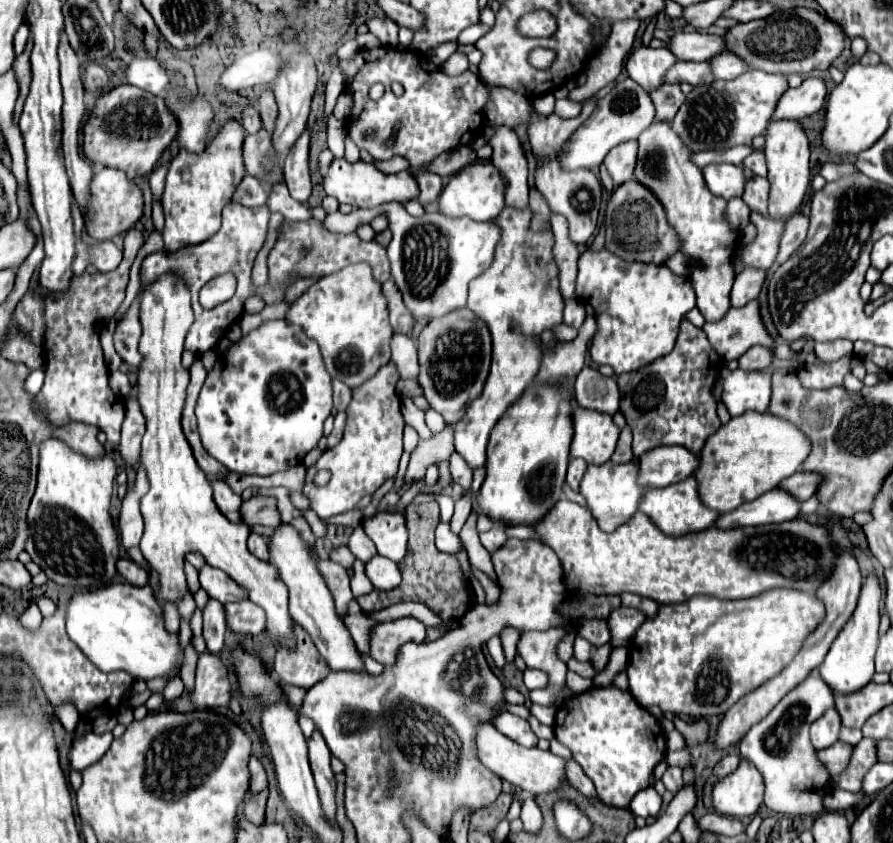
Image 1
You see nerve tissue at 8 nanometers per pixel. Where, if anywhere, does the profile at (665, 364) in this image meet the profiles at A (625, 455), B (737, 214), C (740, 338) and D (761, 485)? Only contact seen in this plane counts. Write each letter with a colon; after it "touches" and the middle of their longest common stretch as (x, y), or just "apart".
A: touches (631, 442)
B: apart
C: touches (716, 352)
D: touches (708, 437)

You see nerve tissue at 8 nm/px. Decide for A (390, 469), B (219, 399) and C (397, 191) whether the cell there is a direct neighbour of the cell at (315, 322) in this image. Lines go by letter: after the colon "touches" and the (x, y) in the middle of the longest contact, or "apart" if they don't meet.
A: touches (371, 377)
B: touches (312, 340)
C: apart

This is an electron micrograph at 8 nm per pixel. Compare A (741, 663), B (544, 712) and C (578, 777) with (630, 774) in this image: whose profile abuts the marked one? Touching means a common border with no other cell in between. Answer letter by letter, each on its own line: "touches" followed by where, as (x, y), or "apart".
A: touches (637, 700)
B: touches (554, 716)
C: touches (586, 775)

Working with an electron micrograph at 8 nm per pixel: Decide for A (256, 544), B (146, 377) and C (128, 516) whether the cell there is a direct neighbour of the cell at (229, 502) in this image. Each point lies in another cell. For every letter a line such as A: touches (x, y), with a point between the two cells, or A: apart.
A: apart
B: touches (217, 506)
C: apart

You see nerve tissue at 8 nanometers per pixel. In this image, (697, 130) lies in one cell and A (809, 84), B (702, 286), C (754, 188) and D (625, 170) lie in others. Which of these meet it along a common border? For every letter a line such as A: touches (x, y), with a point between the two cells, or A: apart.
A: touches (776, 103)
B: touches (680, 137)
C: apart
D: apart

